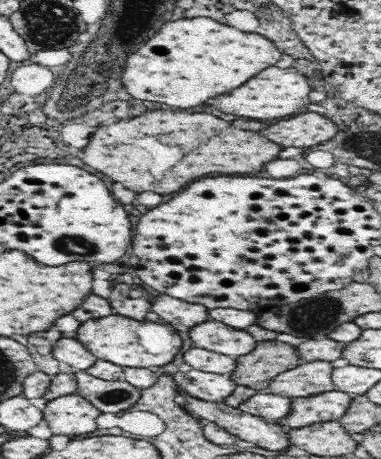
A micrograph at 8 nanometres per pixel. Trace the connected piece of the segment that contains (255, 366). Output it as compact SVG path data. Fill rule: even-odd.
M277 340L259 342L251 354L239 356L235 360L236 366L230 375L231 379L237 385L256 391L267 388L277 374L301 364L295 348Z

